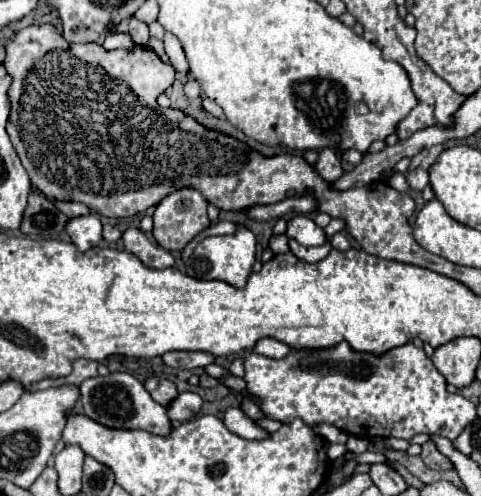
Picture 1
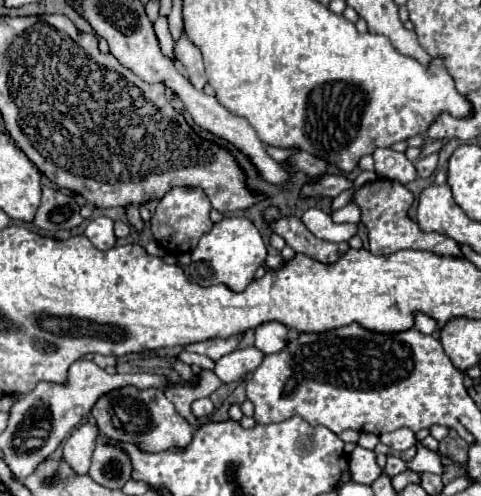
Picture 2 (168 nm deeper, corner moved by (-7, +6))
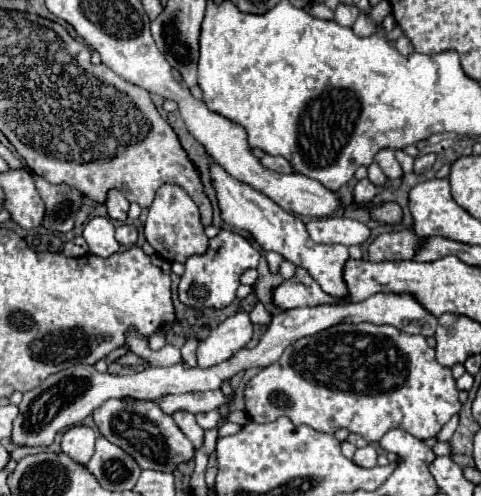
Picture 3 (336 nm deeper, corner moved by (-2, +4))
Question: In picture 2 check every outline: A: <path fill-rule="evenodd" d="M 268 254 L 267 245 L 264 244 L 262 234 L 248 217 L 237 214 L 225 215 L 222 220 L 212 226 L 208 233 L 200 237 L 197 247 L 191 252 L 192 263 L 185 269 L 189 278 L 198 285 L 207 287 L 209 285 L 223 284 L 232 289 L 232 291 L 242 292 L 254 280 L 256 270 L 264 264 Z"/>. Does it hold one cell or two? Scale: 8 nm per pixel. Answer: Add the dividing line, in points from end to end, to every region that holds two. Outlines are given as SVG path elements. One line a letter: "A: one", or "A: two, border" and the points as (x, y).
A: one

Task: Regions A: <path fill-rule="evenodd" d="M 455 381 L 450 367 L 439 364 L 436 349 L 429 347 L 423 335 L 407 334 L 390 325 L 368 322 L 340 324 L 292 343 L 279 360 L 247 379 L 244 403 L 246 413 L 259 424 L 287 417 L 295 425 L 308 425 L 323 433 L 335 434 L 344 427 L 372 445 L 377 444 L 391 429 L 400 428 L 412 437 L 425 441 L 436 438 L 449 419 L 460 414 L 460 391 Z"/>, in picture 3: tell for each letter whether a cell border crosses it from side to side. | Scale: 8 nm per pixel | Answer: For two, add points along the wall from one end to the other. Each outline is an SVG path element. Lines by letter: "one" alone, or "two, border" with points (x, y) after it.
A: one

